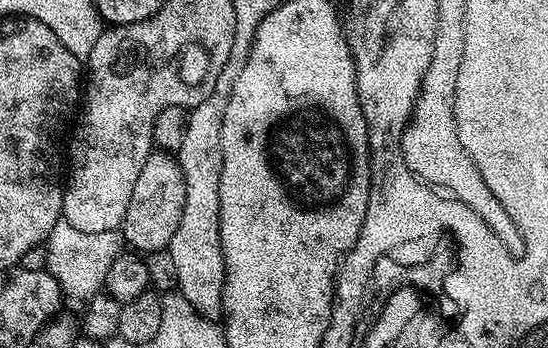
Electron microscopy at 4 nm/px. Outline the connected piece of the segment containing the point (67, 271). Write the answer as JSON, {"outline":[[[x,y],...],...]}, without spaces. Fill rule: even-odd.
{"outline":[[[60,218],[45,241],[47,249],[47,267],[51,276],[60,284],[68,297],[75,297],[79,302],[86,302],[98,296],[104,289],[105,275],[109,272],[113,258],[123,248],[122,235],[117,231],[102,231],[88,234],[74,229],[65,219]]]}

